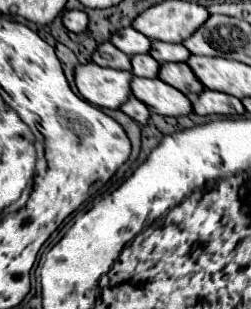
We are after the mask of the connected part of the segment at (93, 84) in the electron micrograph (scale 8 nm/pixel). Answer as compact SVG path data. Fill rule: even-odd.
M96 63L78 65L74 71L76 87L86 101L98 107L118 109L130 95L130 83L134 73L100 67Z

